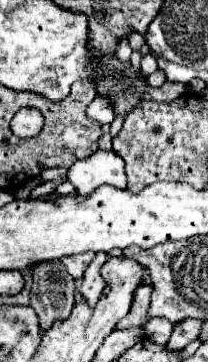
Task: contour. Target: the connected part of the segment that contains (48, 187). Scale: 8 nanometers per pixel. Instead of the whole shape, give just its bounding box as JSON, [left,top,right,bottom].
[30,177,67,199]

